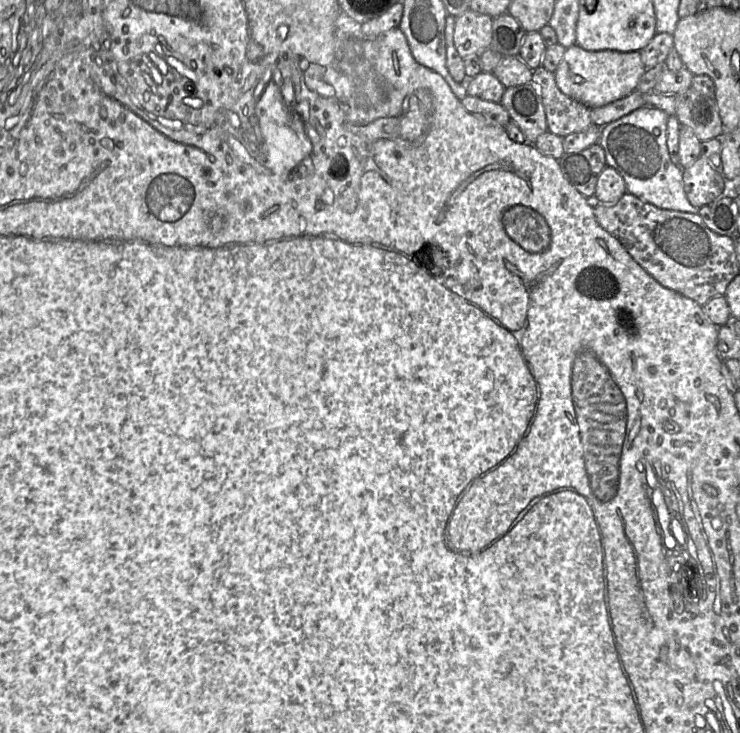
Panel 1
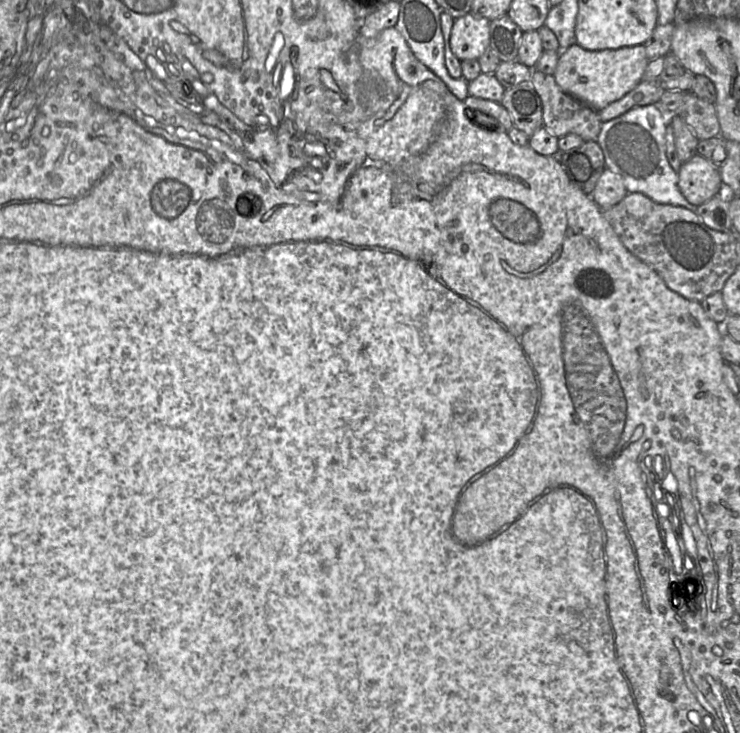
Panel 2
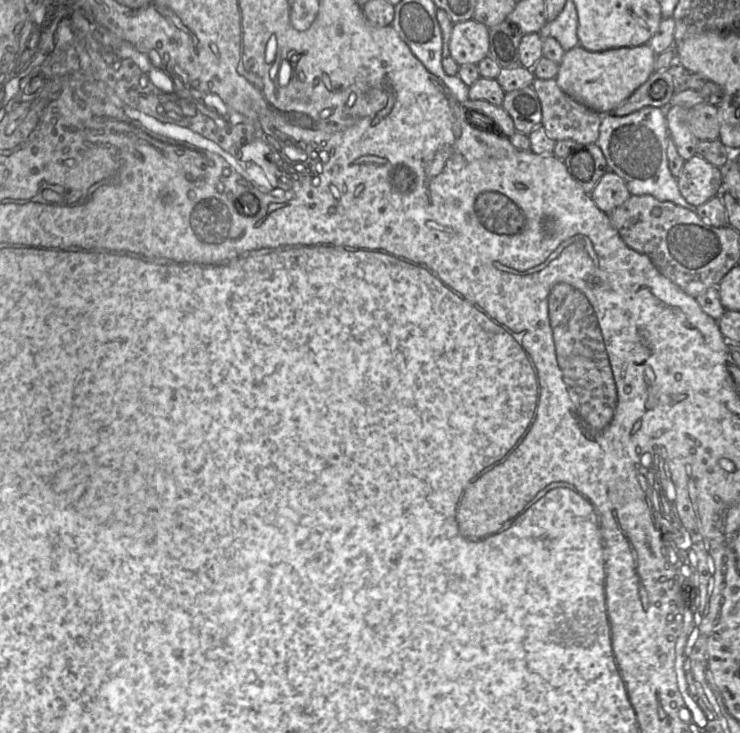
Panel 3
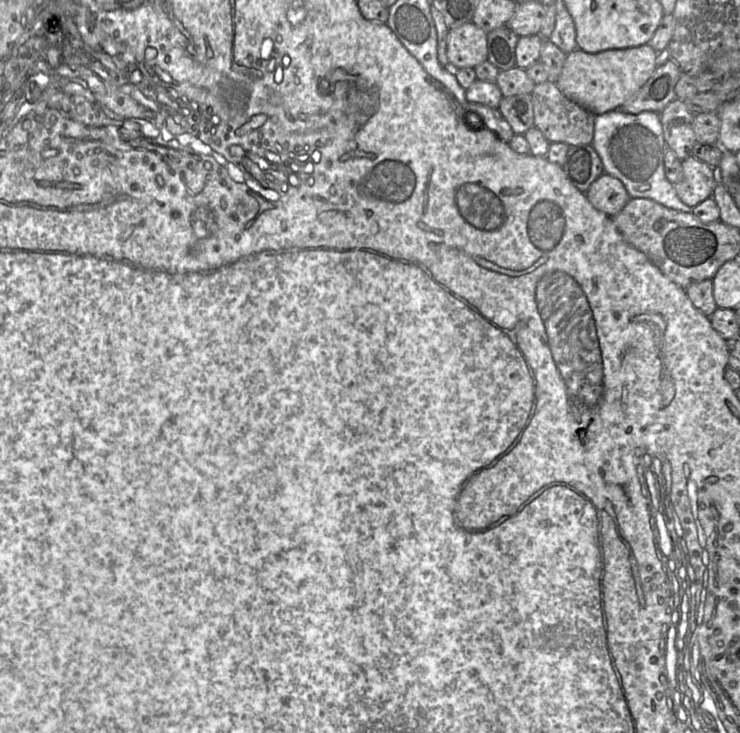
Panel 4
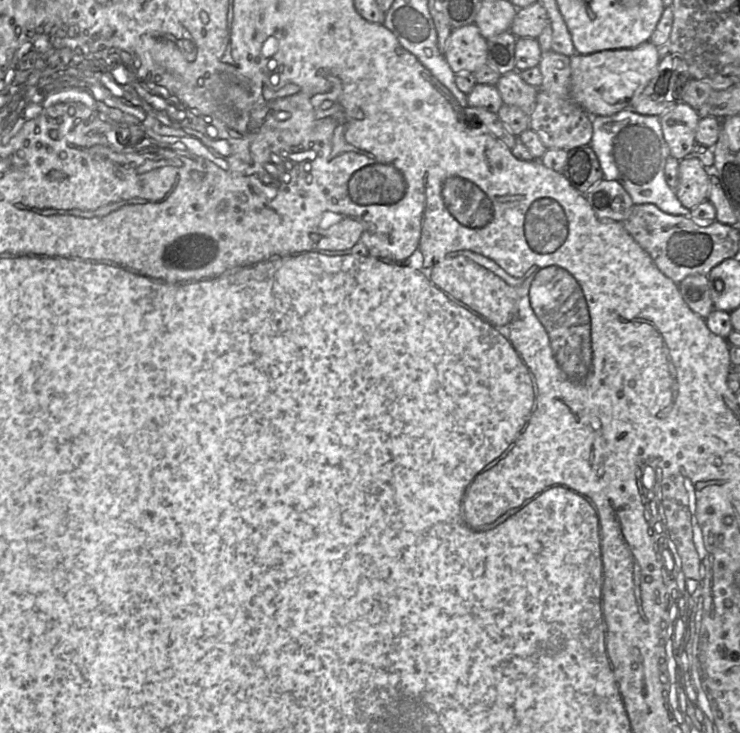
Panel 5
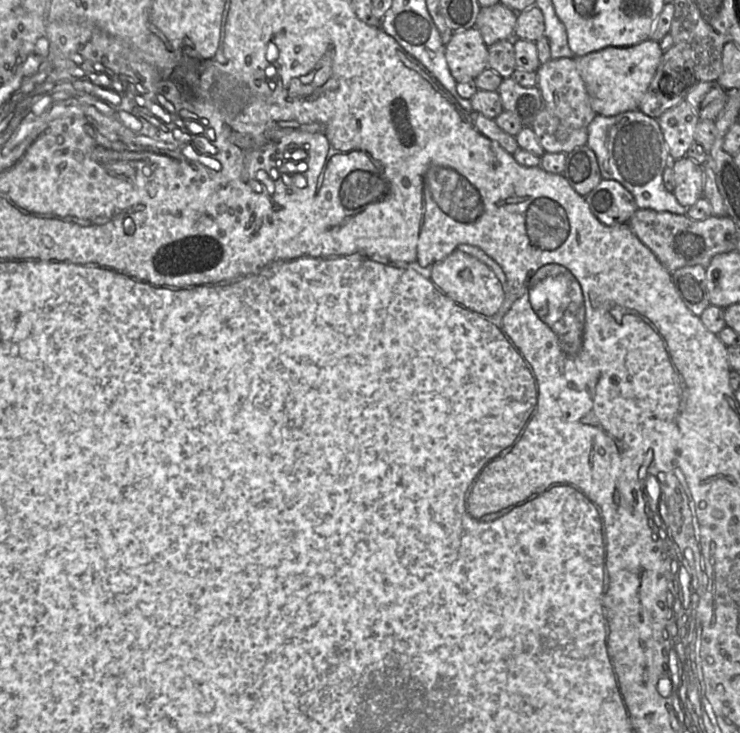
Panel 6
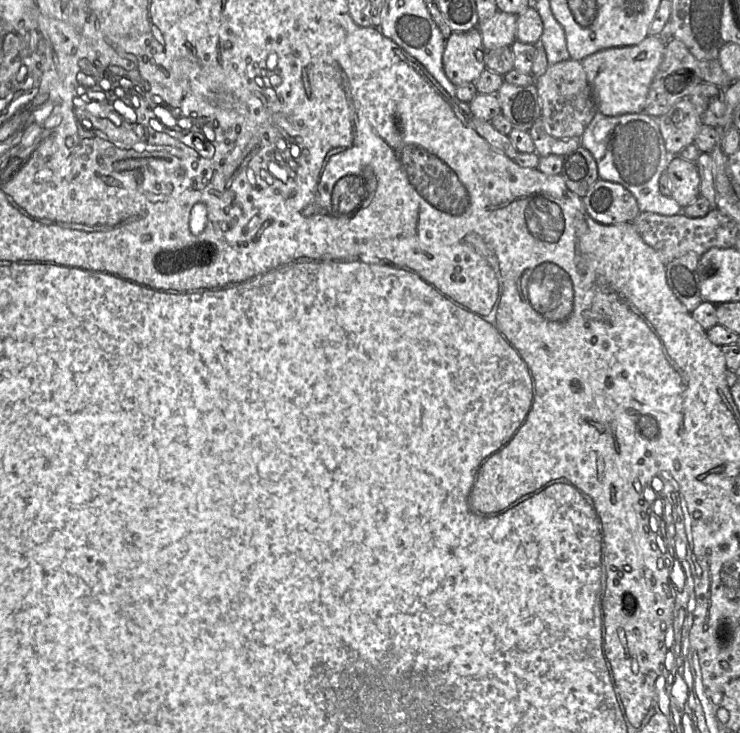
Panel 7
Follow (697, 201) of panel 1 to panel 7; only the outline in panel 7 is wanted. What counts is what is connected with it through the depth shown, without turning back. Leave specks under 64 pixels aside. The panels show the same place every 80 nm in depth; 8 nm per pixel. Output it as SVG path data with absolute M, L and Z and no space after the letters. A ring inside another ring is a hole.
M670 157L666 173L671 196L682 208L700 196L700 177L695 162Z

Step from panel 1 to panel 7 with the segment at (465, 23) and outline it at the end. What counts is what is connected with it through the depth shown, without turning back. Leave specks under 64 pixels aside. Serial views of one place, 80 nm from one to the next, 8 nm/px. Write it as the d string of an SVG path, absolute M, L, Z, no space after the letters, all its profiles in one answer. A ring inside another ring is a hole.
M478 28L452 32L442 56L447 78L455 87L474 82L486 69L486 52Z

